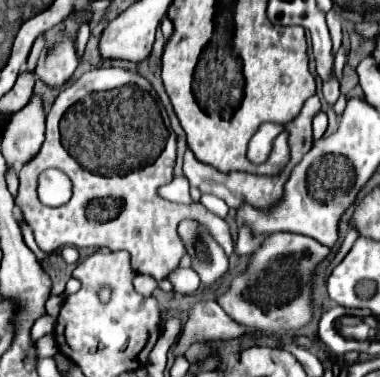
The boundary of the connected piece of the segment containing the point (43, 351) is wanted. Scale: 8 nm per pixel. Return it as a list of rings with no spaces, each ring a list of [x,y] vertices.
[[[47,334],[36,342],[36,354],[38,358],[53,357],[58,352],[54,334]]]

